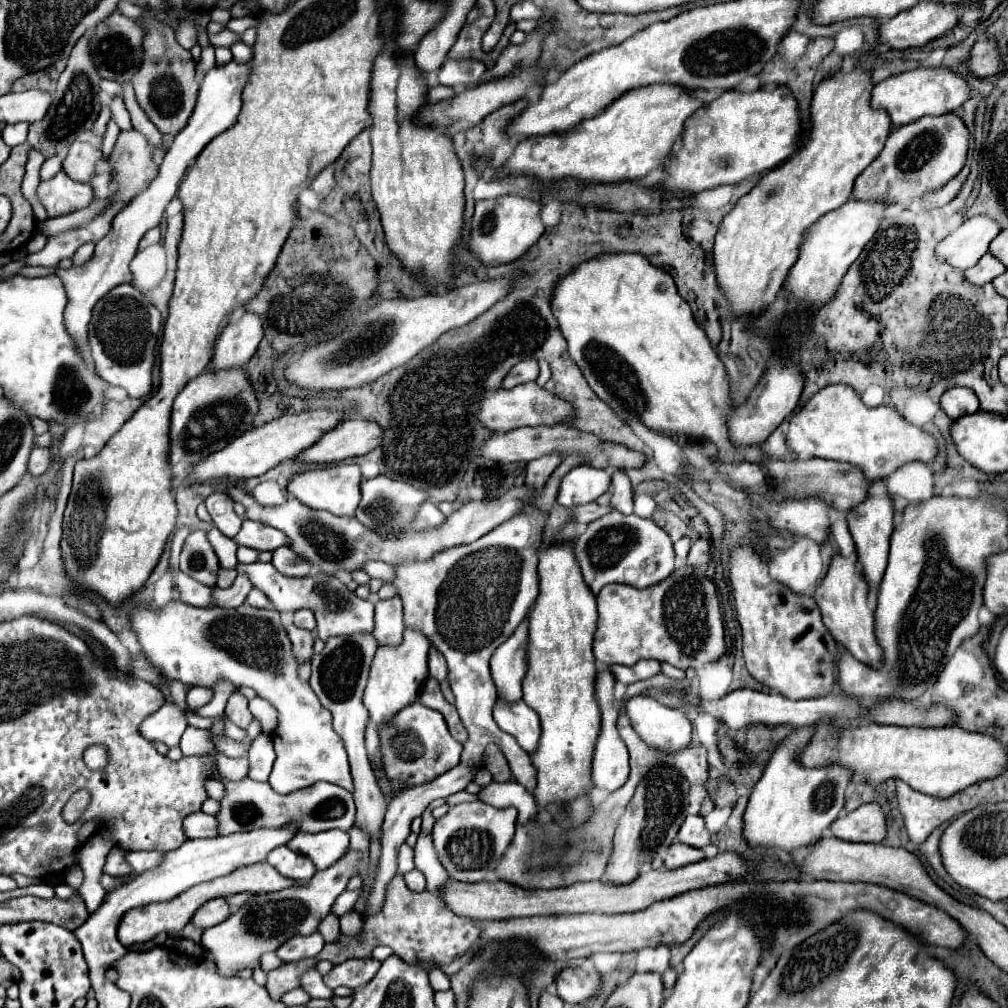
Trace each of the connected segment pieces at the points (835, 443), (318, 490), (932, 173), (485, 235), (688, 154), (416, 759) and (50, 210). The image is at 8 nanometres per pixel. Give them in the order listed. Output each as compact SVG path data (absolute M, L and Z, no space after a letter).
M835 384L819 390L799 414L795 414L787 428L787 446L795 454L809 454L827 460L849 462L859 466L869 480L883 480L901 468L907 462L933 462L939 452L937 440L921 430L919 426L909 424L897 410L891 406L867 408L853 388Z
M341 464L341 466L329 466L329 468L317 468L307 470L297 476L293 476L287 484L287 492L295 496L305 506L311 506L315 510L327 510L335 516L355 516L357 504L359 504L359 486L361 486L361 470L357 464Z
M947 112L941 116L923 116L891 132L883 152L857 176L853 192L861 200L889 200L909 206L913 198L947 184L965 166L967 150L969 130L959 114Z
M499 196L493 200L477 200L471 230L471 248L483 264L509 264L521 258L545 232L541 222L541 202L523 196Z
M777 86L775 90L759 88L755 92L727 90L717 100L709 102L687 120L683 132L683 150L679 150L673 156L673 162L667 166L669 174L661 180L661 184L679 196L697 194L723 184L739 184L741 180L753 174L773 170L777 164L785 162L797 150L799 130L801 130L799 104L795 102L795 98L791 98L791 90L787 90L787 86Z
M419 702L405 706L399 710L399 714L395 714L395 718L383 726L377 726L377 734L381 742L379 748L383 754L385 774L393 780L403 782L407 788L431 782L431 778L437 778L439 774L445 774L459 764L461 744L451 738L443 716L427 706L421 706Z
M63 170L39 184L39 200L49 216L63 216L87 208L93 202L91 184L71 180Z

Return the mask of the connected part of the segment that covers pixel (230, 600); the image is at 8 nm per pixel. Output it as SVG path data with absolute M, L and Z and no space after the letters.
M237 574L233 586L229 586L227 590L213 590L213 600L217 606L235 608L247 598L251 588L253 586L251 586L251 580L247 578L247 574Z

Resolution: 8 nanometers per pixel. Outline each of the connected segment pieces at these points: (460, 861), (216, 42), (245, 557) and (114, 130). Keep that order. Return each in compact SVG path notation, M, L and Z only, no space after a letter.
M481 800L451 806L449 812L433 826L433 844L437 856L453 880L481 882L501 860L515 834L515 808L495 808Z
M225 28L225 30L221 30L219 34L209 36L209 40L211 40L211 44L213 44L213 46L225 46L225 48L231 48L237 40L241 40L241 36Z
M241 546L237 550L237 558L240 563L250 564L258 560L259 552L251 548Z
M111 118L109 120L109 124L107 124L107 132L105 132L105 136L103 136L103 146L101 146L101 150L103 150L103 154L105 154L105 158L109 156L109 152L113 150L113 146L115 146L115 140L117 140L117 136L119 136L119 126L115 124L115 120Z

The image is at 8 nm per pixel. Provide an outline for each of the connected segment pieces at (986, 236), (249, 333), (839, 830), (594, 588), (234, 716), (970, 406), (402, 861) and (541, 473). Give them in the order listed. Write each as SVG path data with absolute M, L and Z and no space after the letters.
M983 214L965 220L955 232L951 232L937 246L937 256L961 270L967 270L979 262L989 250L993 238L1001 232L1001 226Z
M243 314L243 318L237 324L231 324L223 330L215 354L211 358L209 370L219 372L245 366L249 358L255 354L261 338L263 338L263 328L259 316Z
M877 802L863 804L831 824L831 834L847 842L883 842L887 836L885 816Z
M615 510L605 514L603 518L587 526L587 530L575 540L573 548L583 578L593 594L599 594L599 590L611 582L647 588L661 582L673 572L675 554L671 536L663 528L659 528L653 520L643 520L635 514L625 516Z
M239 692L231 694L231 698L227 702L227 708L225 708L225 716L231 718L243 730L247 730L247 726L253 722L251 712L247 710L247 698L241 696Z
M951 388L941 396L941 408L951 420L959 420L965 414L979 410L979 400L967 388Z
M407 844L399 846L399 874L407 874L411 872L413 866L413 848L409 848Z
M547 454L539 460L533 460L527 464L525 468L525 484L527 486L535 486L535 488L541 488L547 478L551 476L551 472L557 468L557 464L561 462L561 456L559 454Z

